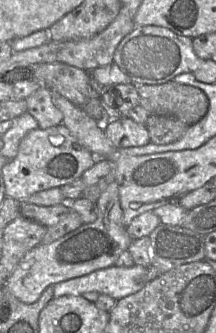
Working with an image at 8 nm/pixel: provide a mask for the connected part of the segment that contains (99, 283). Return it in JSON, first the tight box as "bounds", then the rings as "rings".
{"bounds":[53,264,147,300],"rings":[[[134,264],[131,267],[110,266],[87,275],[66,280],[53,286],[54,298],[82,296],[85,292],[107,294],[119,300],[140,291],[147,283],[147,268]]]}

